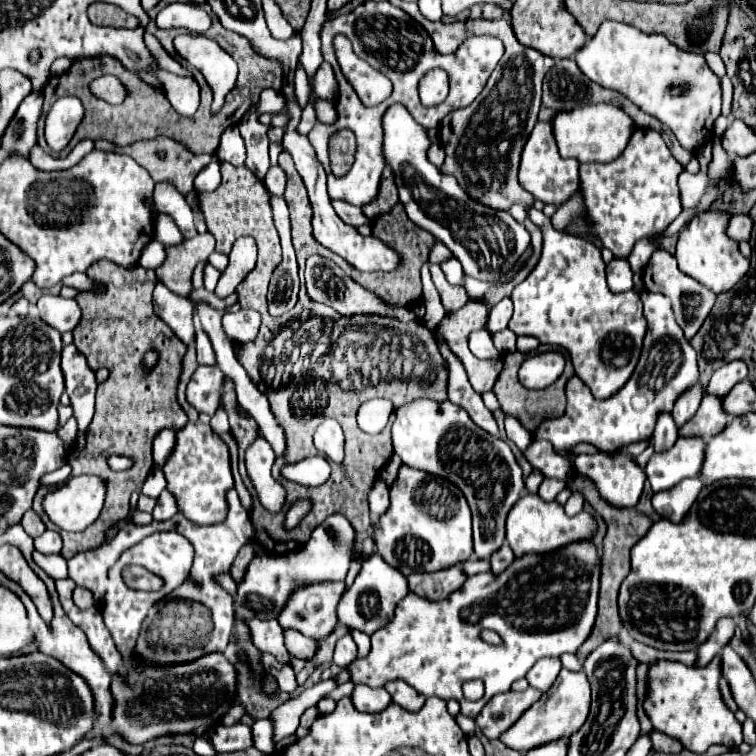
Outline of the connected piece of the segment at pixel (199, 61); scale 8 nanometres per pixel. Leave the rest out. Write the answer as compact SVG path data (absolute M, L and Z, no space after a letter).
M183 33L175 39L177 53L187 59L195 69L199 69L207 83L213 89L213 114L218 113L225 102L225 96L233 87L237 79L237 63L233 57L219 47L213 39L197 33Z

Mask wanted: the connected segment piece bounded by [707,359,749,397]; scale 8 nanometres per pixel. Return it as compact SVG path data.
M731 361L727 365L723 365L721 369L717 369L709 381L709 387L707 387L707 393L711 395L727 395L737 383L745 381L749 375L749 369L747 369L747 363L743 361Z

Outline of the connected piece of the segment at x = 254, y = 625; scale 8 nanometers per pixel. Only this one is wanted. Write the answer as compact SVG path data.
M247 619L251 643L259 651L267 651L273 657L277 657L281 663L289 663L291 655L287 655L287 649L283 647L283 629L277 621L259 621L259 619Z

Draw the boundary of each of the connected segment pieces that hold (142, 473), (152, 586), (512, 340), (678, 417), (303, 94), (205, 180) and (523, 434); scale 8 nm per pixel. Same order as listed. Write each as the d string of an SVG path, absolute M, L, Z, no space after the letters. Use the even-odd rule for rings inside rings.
M101 259L87 269L87 275L91 279L103 281L107 285L107 291L103 295L87 291L81 291L77 295L75 301L83 311L83 319L75 327L73 337L77 349L87 357L89 365L93 369L109 367L111 375L109 381L99 383L97 389L95 417L87 429L87 447L83 453L85 459L71 459L71 465L73 475L99 475L107 483L107 501L103 505L103 515L99 515L99 519L81 533L59 531L59 527L55 527L45 515L41 515L47 529L61 533L61 555L65 559L103 545L105 529L113 523L121 523L127 517L131 493L143 487L147 475L153 469L151 443L157 431L165 427L177 431L187 423L187 415L177 401L177 385L187 345L153 311L151 293L157 283L155 271L143 267L123 269L109 259ZM151 349L159 353L159 363L153 367L153 373L143 371L143 355ZM113 453L133 459L133 467L119 473L111 471L107 467L107 457Z
M129 565L123 569L123 579L127 583L127 587L131 589L141 589L141 591L157 591L163 587L163 579L159 575L153 575L151 571L137 567L137 565Z
M509 328L492 335L492 341L496 349L502 354L509 354L517 351L516 339L517 336Z
M697 383L695 387L691 387L689 391L685 391L679 401L675 403L675 409L673 409L673 419L675 419L675 425L677 429L683 427L683 423L687 423L687 419L691 419L701 403L701 397L703 397L703 391L701 391L701 385Z
M297 65L297 71L295 71L295 91L297 91L297 99L299 99L301 107L305 107L307 99L309 99L309 81L307 81L305 69L301 65Z
M219 161L209 163L207 167L203 167L203 171L199 171L199 175L195 177L195 191L197 193L205 193L205 191L215 191L221 183L221 175L219 175Z
M507 417L505 419L505 431L507 431L507 437L517 445L517 449L521 451L527 451L527 447L533 443L531 439L531 433L519 423L519 419L515 417Z

